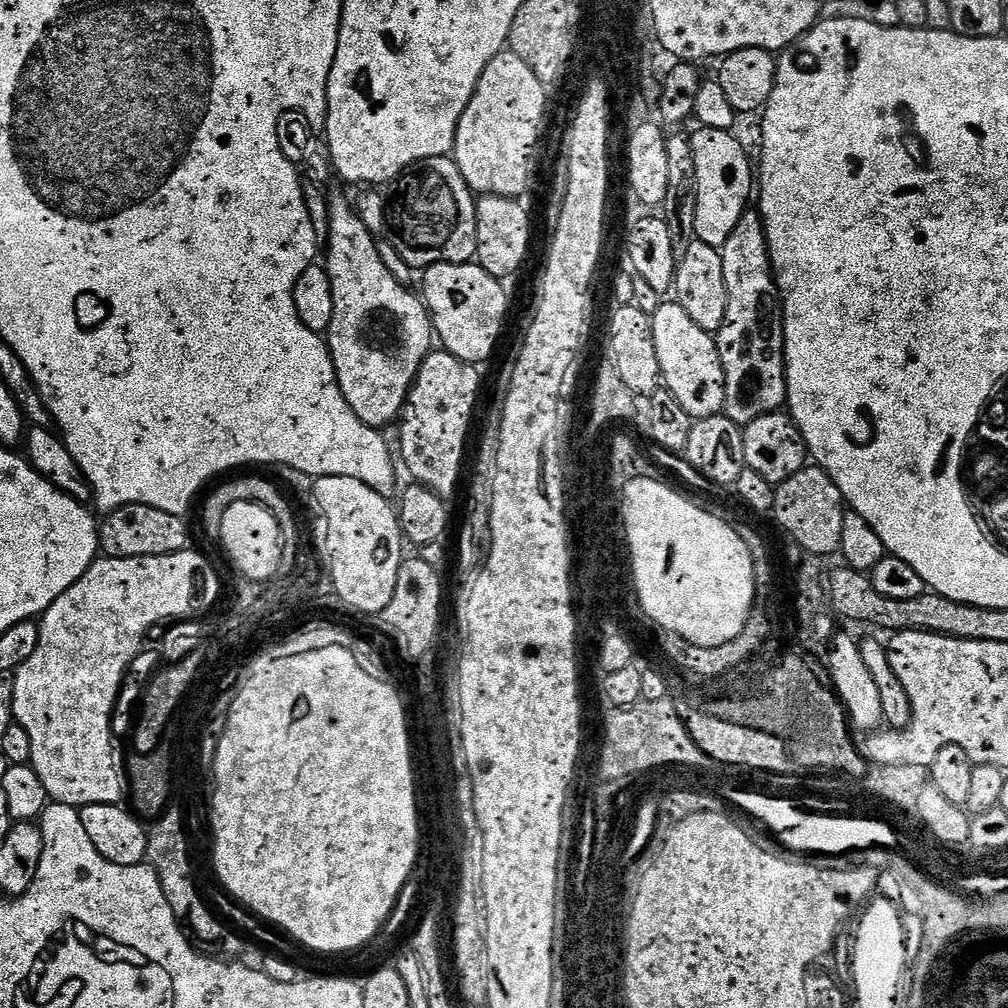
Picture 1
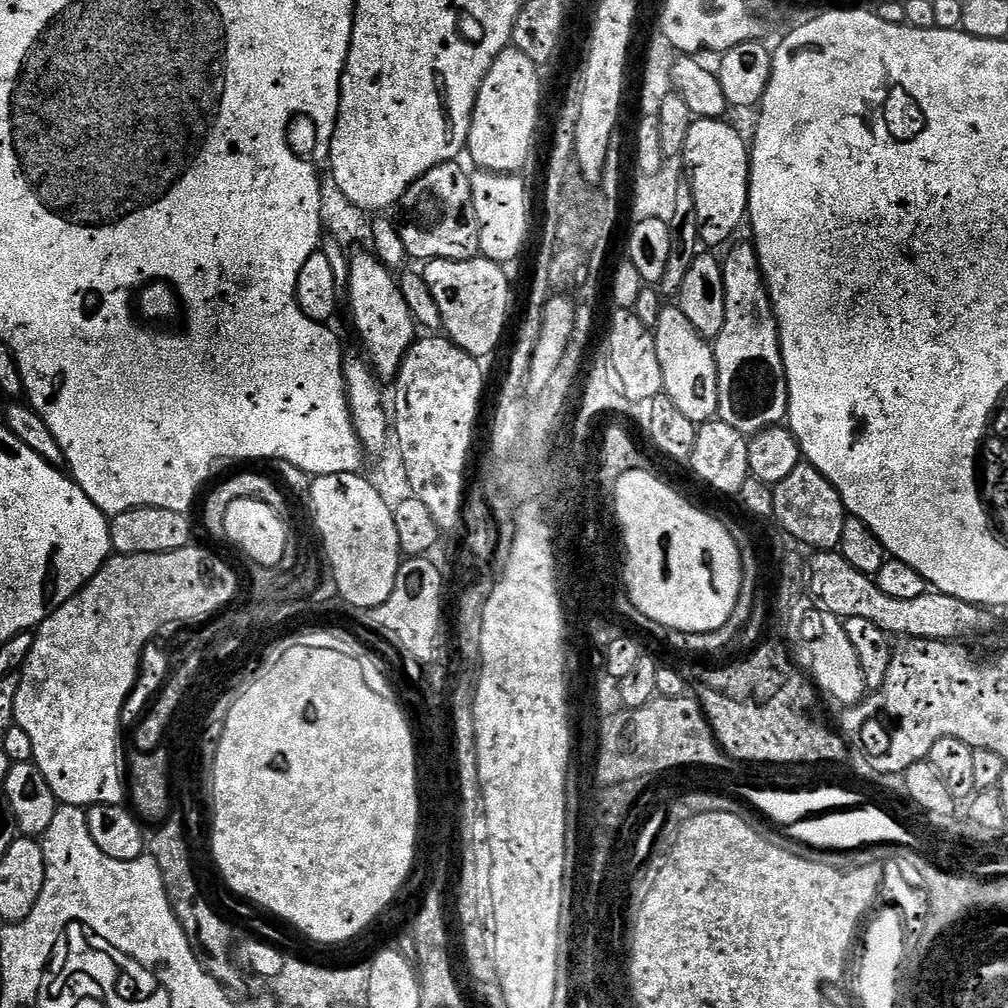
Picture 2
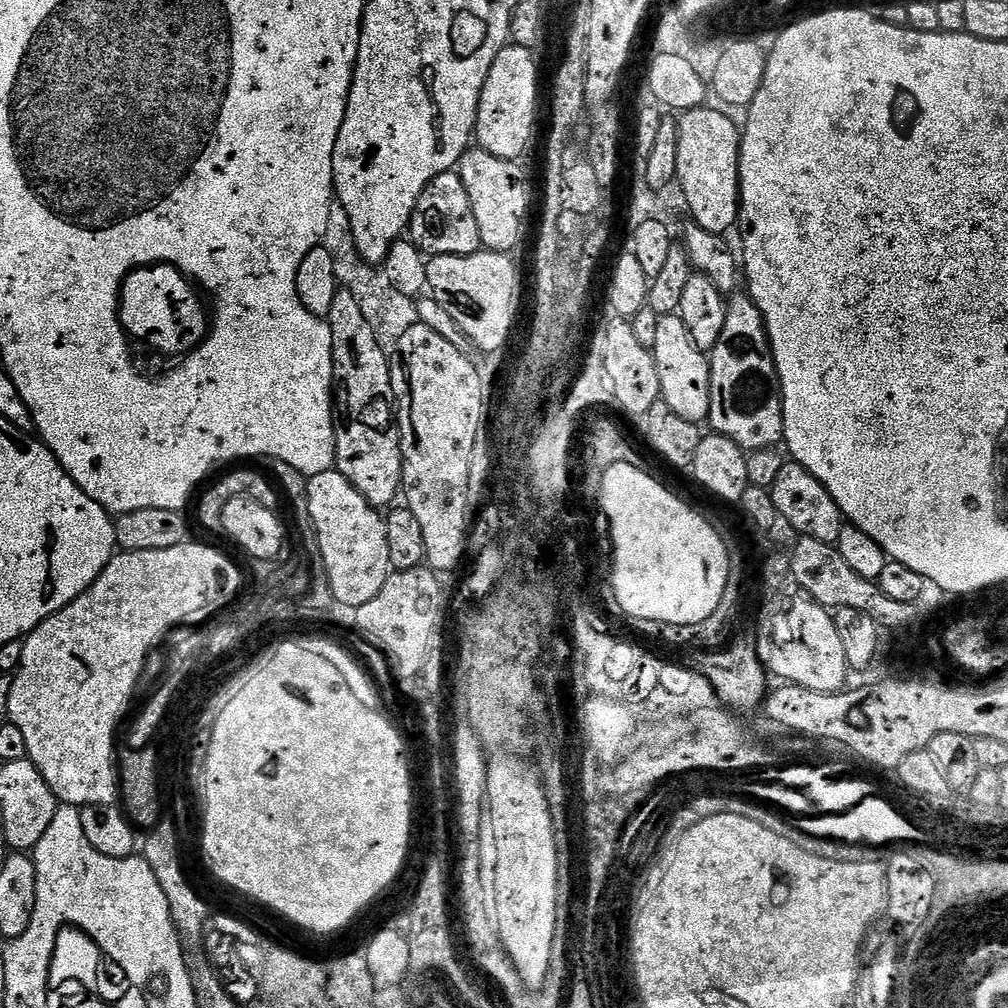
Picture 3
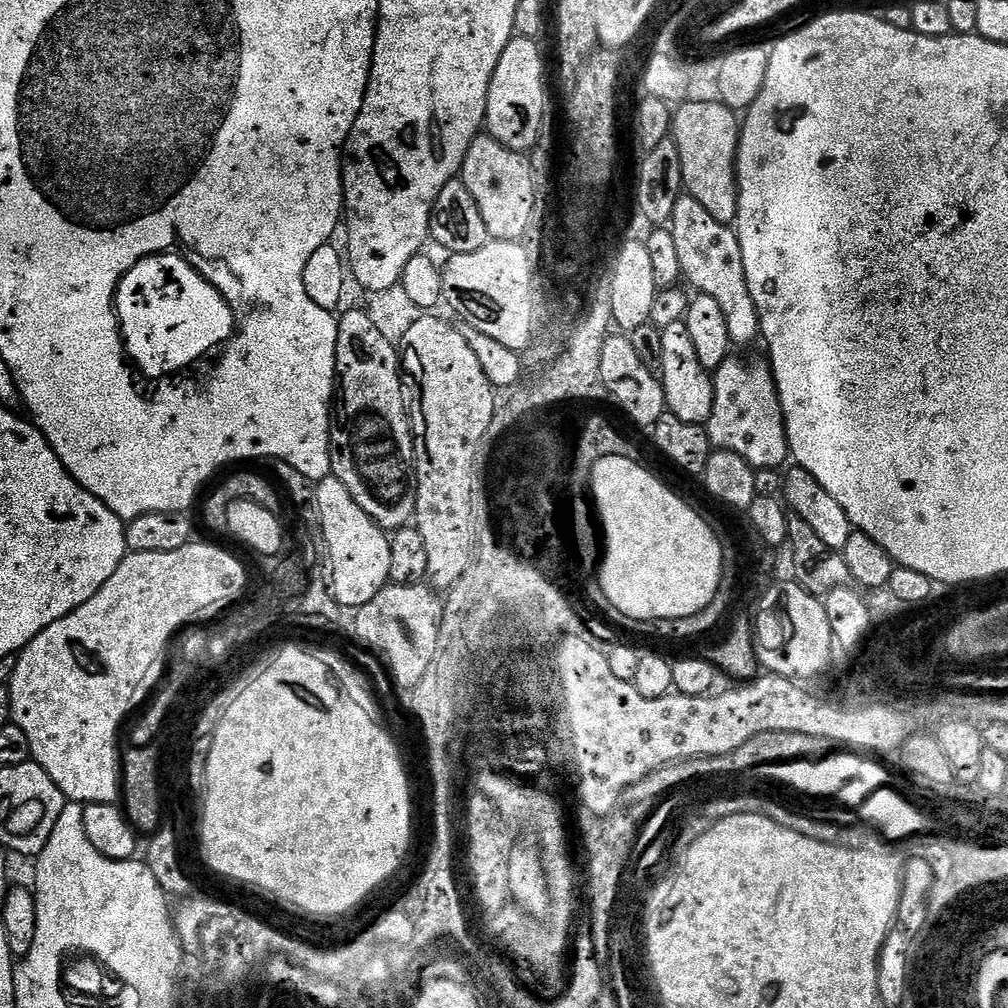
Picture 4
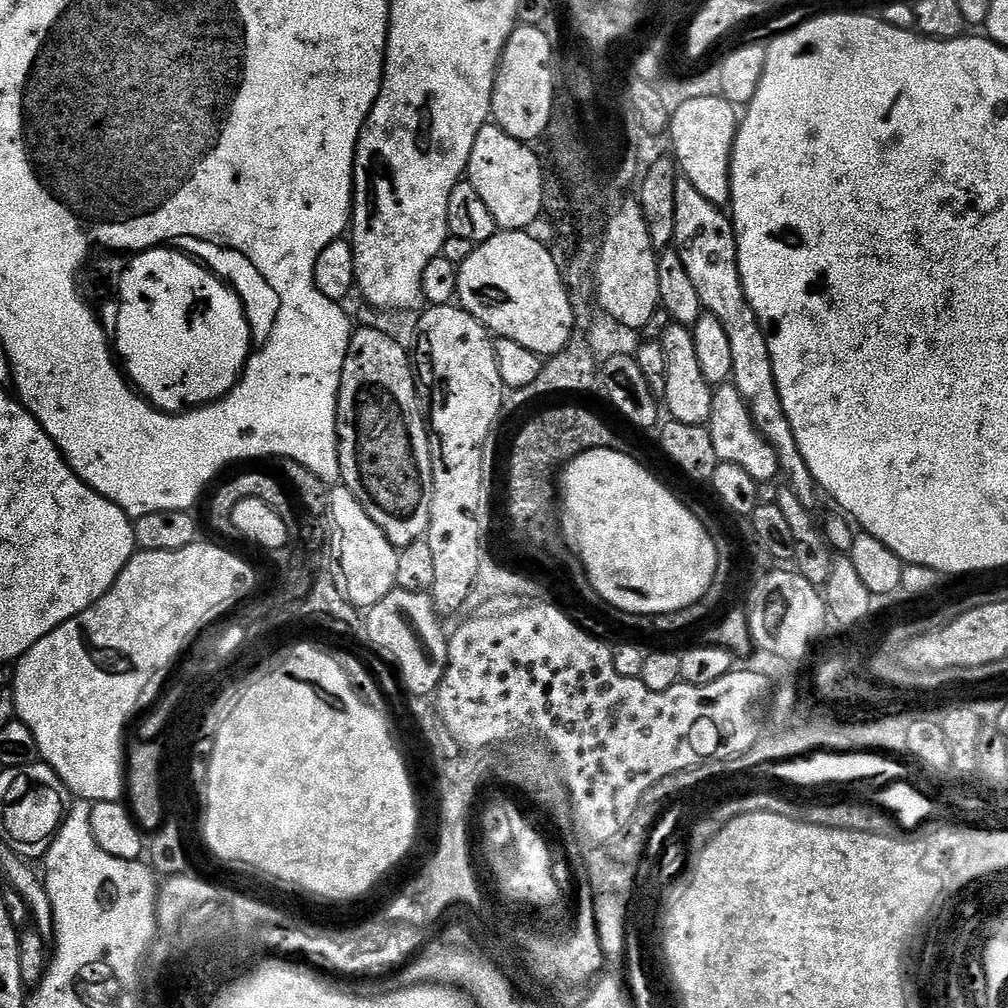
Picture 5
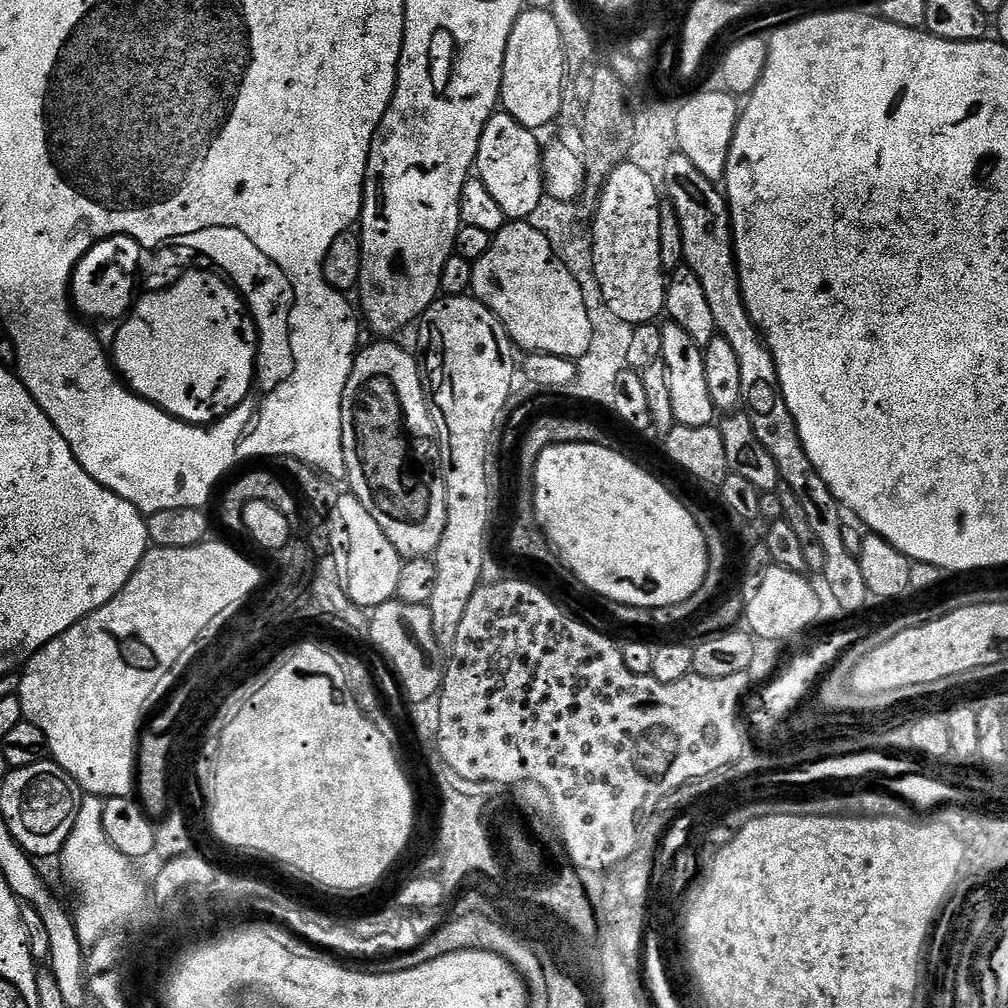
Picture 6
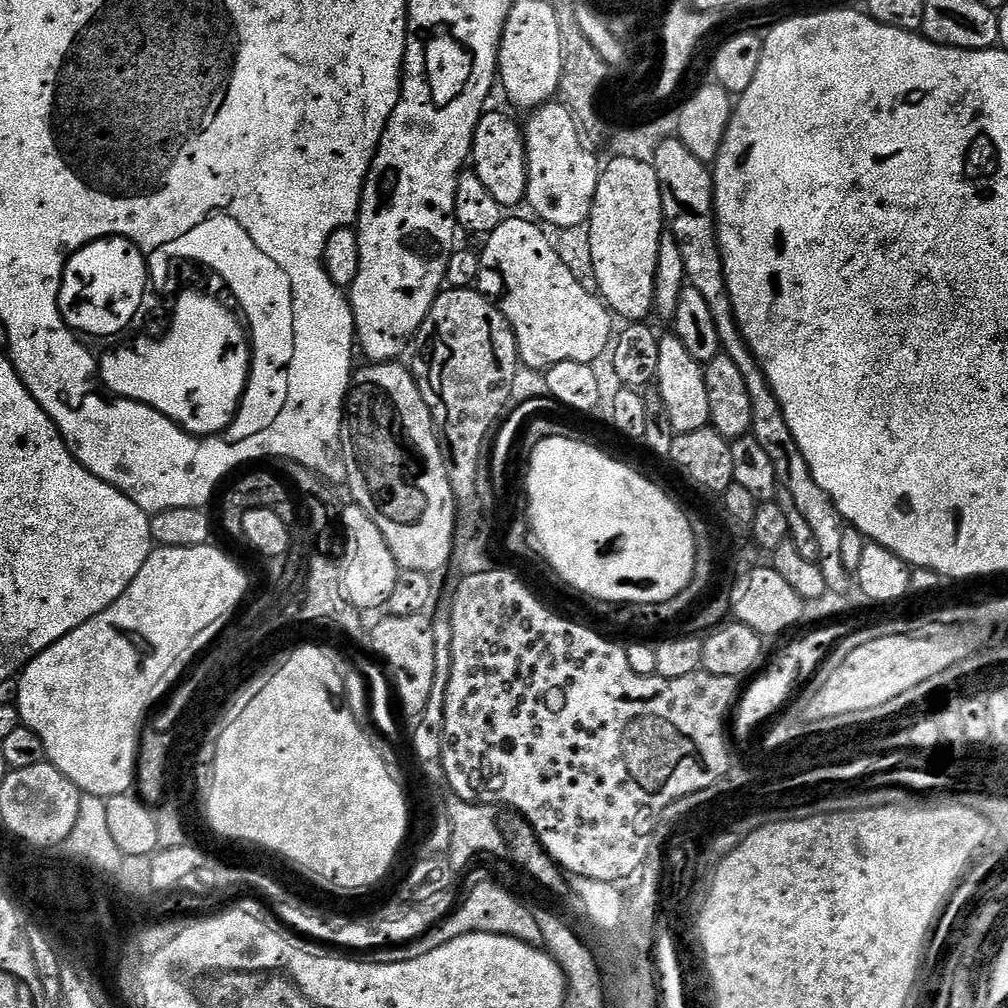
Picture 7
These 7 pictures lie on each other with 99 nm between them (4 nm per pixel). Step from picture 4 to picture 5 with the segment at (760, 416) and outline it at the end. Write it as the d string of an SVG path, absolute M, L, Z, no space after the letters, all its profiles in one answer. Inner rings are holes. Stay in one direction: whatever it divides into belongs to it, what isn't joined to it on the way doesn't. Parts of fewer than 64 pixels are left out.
M721 384L713 391L710 418L706 427L714 441L714 454L718 454L721 464L742 466L742 470L746 470L746 474L750 474L750 478L758 482L775 481L781 475L780 455L772 443L762 438L762 434L756 429L752 412L735 384Z

